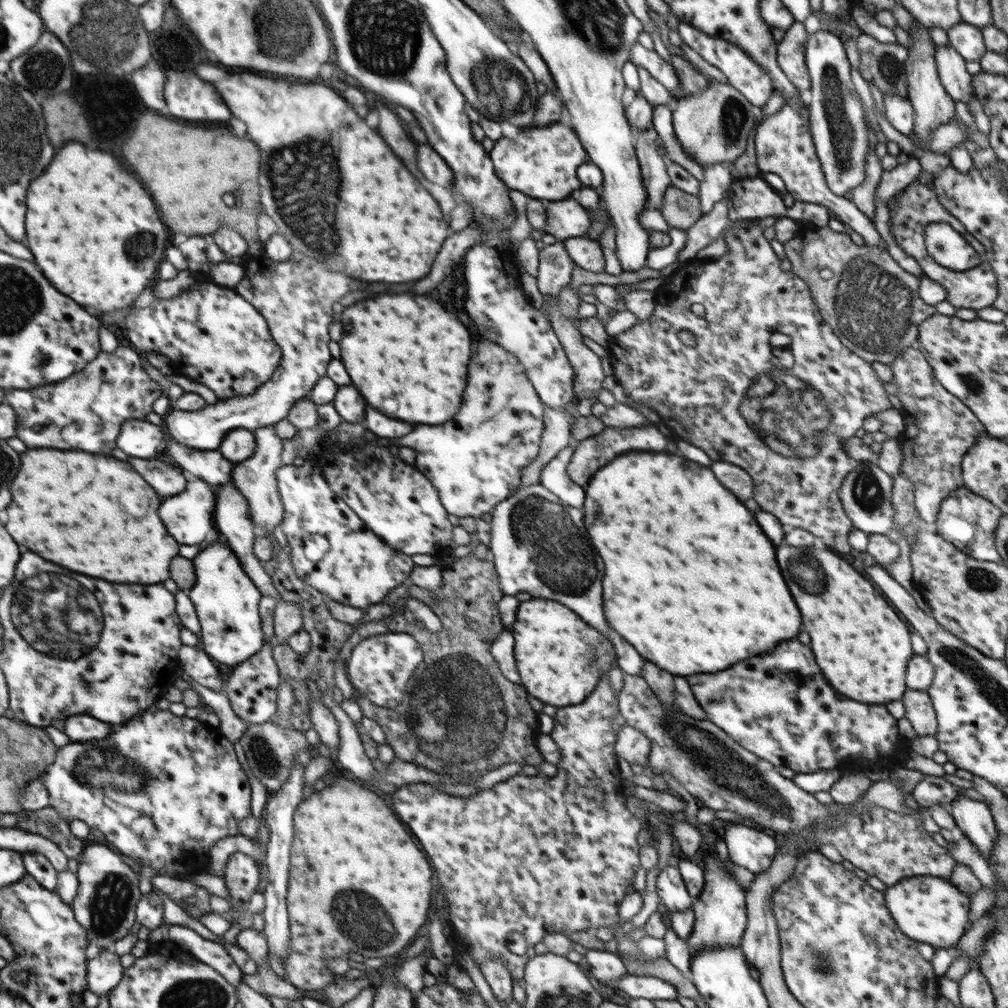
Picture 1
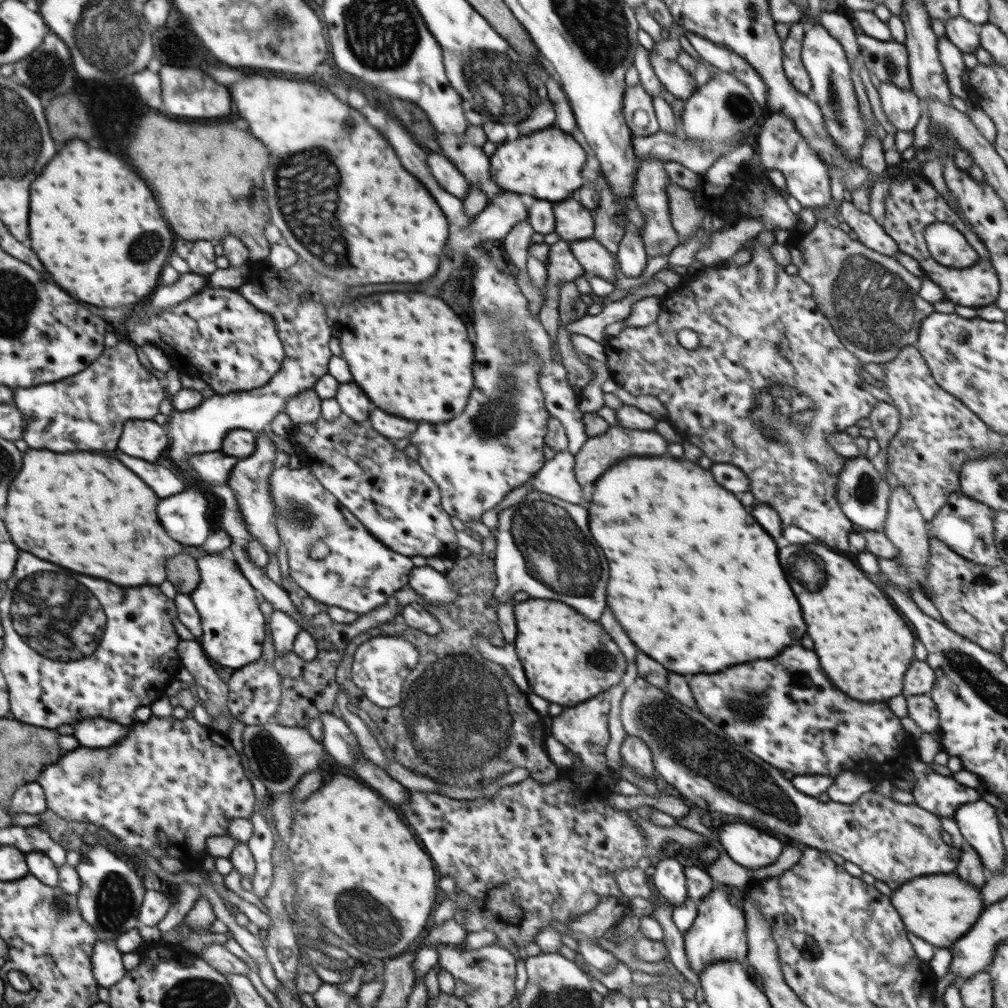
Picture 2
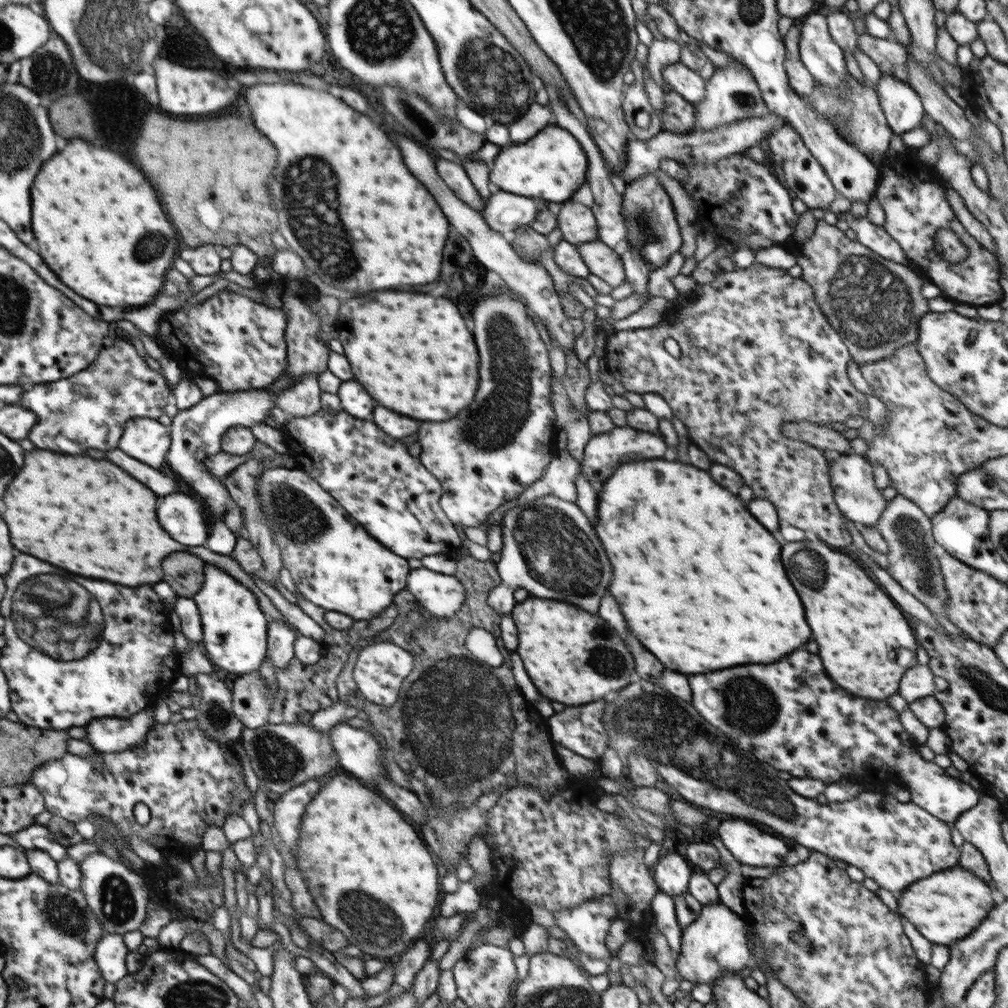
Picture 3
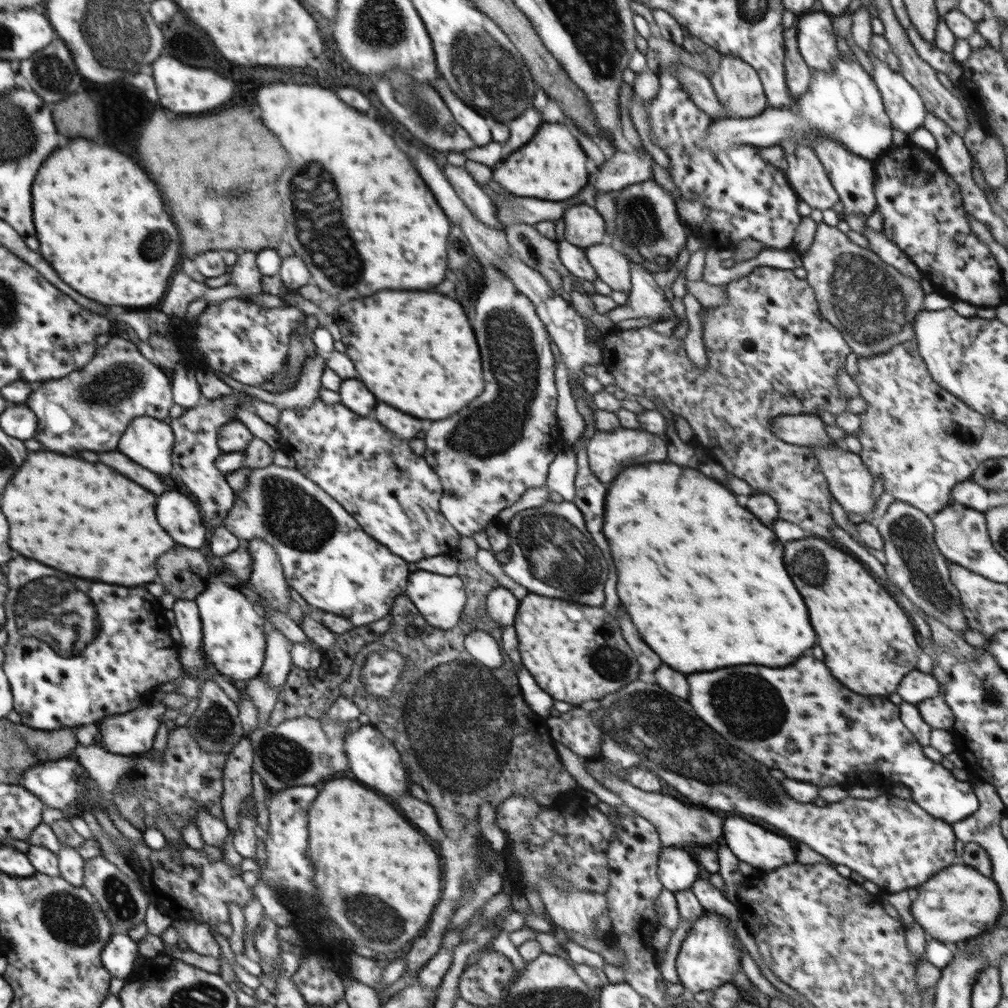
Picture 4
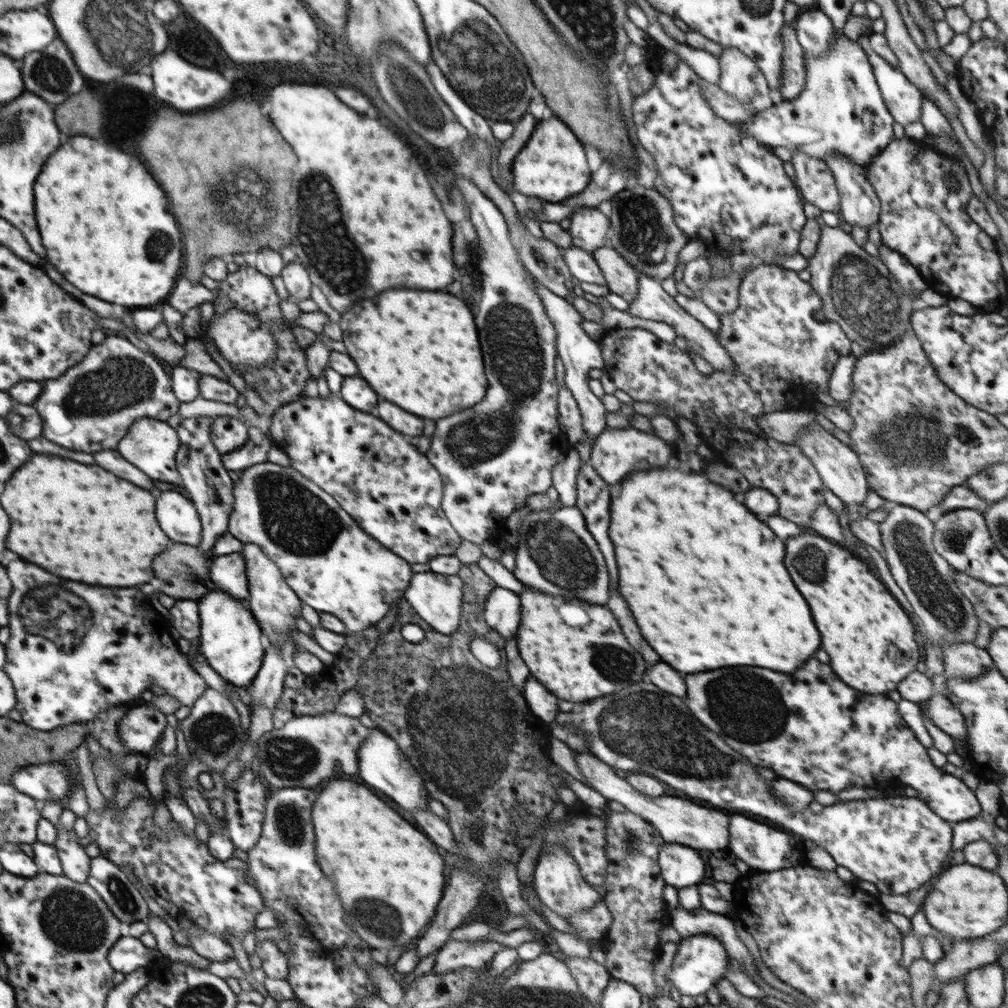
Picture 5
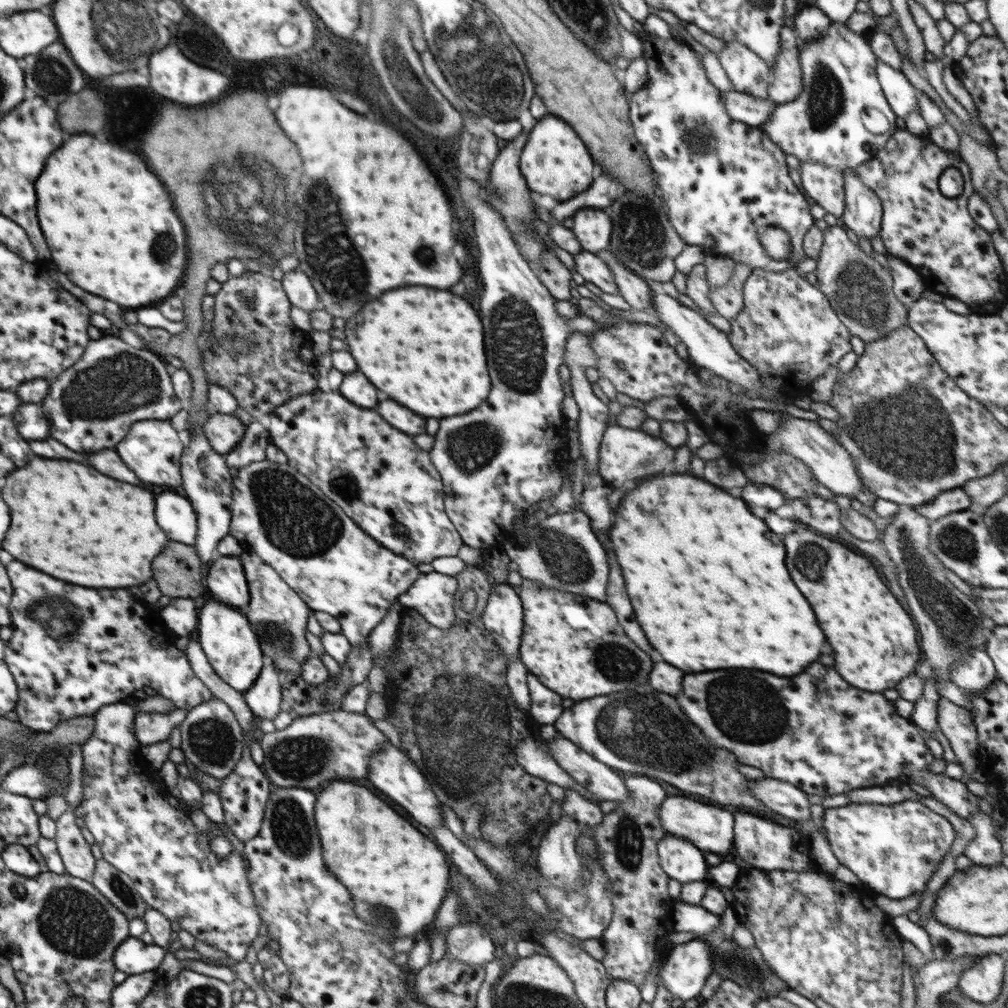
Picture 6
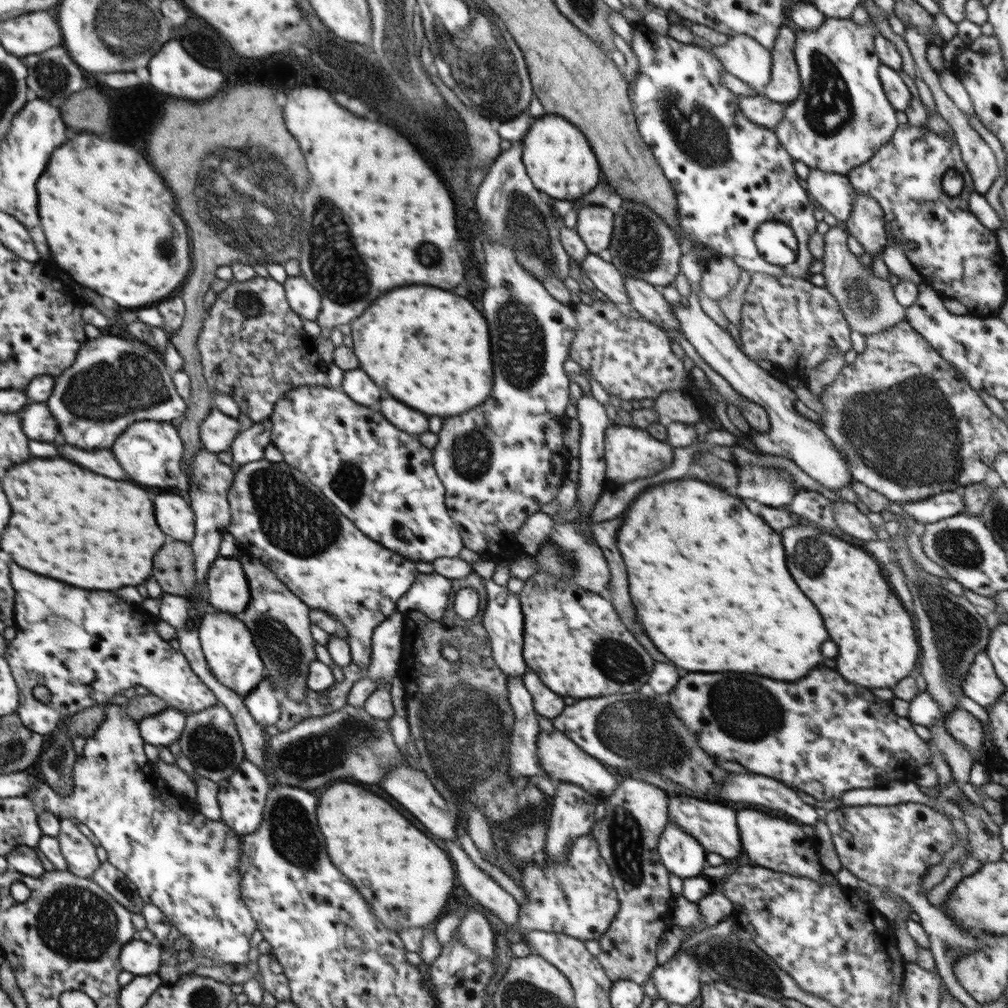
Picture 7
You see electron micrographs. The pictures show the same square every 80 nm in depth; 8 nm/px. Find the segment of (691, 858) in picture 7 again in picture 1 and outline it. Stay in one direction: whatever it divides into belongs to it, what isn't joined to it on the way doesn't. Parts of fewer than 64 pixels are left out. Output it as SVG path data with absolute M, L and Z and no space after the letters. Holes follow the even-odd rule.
M676 865L662 868L656 880L656 888L661 908L667 915L684 912L693 905L694 898L689 895Z

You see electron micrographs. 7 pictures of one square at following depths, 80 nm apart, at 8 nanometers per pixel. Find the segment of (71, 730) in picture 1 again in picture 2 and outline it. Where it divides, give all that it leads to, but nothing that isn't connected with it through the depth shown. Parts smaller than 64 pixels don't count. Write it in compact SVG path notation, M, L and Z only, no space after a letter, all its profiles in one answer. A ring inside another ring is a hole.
M102 717L83 718L72 725L75 729L72 736L84 747L110 748L127 736L131 725Z

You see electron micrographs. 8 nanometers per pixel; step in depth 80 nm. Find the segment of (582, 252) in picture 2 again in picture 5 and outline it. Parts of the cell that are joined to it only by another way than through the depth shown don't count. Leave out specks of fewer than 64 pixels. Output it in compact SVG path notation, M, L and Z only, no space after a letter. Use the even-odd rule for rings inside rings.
M609 244L592 252L597 265L604 273L608 292L619 294L632 302L639 293L639 271L630 266L624 256L618 254Z

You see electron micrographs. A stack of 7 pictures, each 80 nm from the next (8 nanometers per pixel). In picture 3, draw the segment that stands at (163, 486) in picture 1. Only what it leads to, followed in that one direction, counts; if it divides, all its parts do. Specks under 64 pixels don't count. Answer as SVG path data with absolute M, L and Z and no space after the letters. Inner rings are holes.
M118 448L112 450L112 452L106 452L106 458L110 462L114 462L116 466L120 466L122 470L126 470L136 480L140 480L142 484L146 484L154 494L168 496L168 494L176 492L176 480L174 478L167 476L160 470L154 470L154 468L150 468L146 464L140 464L140 460L134 460L134 458L126 456Z

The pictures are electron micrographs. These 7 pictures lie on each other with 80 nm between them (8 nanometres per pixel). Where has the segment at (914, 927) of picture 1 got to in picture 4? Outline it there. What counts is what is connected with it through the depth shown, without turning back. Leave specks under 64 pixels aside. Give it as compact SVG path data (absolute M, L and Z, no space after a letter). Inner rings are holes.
M958 861L938 872L916 890L918 897L911 904L913 917L926 931L927 938L951 946L983 934L998 920L1004 909L1000 889L992 878L982 876L978 870Z

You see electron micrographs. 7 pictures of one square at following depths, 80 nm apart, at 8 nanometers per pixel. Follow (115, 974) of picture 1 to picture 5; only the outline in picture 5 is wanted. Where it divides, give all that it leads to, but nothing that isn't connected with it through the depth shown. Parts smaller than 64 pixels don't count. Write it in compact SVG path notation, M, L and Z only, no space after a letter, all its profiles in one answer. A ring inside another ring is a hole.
M122 936L110 949L108 962L116 972L130 974L136 969L152 966L152 962L162 954L158 950L148 950L139 939Z

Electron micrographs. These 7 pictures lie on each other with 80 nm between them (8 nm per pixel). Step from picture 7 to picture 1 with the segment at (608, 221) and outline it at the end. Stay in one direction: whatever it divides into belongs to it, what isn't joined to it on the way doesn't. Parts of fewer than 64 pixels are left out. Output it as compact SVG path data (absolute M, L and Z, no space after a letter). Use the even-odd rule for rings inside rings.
M576 199L546 201L545 204L547 225L544 233L552 234L558 241L587 236L591 218Z

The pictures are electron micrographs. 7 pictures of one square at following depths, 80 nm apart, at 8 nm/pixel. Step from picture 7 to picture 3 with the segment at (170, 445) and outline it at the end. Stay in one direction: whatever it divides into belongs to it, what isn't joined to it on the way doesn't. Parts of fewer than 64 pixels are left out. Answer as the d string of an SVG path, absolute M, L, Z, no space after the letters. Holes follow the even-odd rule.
M130 419L120 438L120 450L128 456L152 466L162 468L166 464L166 454L171 445L169 428L157 419Z

